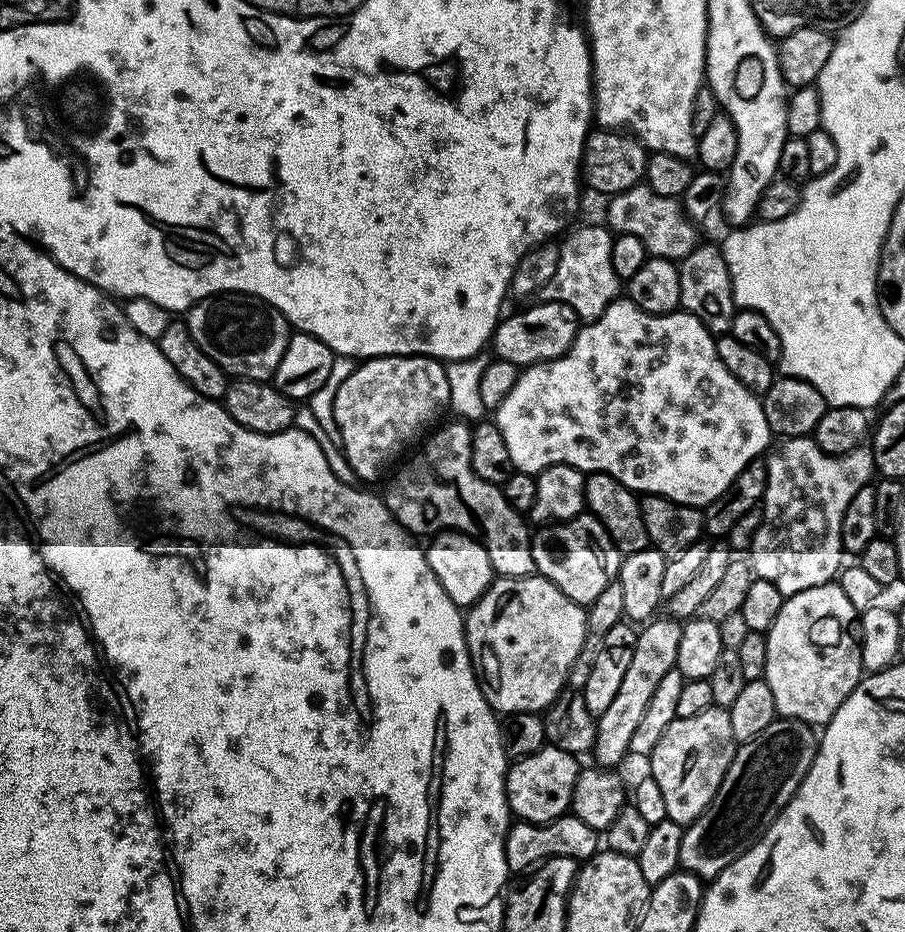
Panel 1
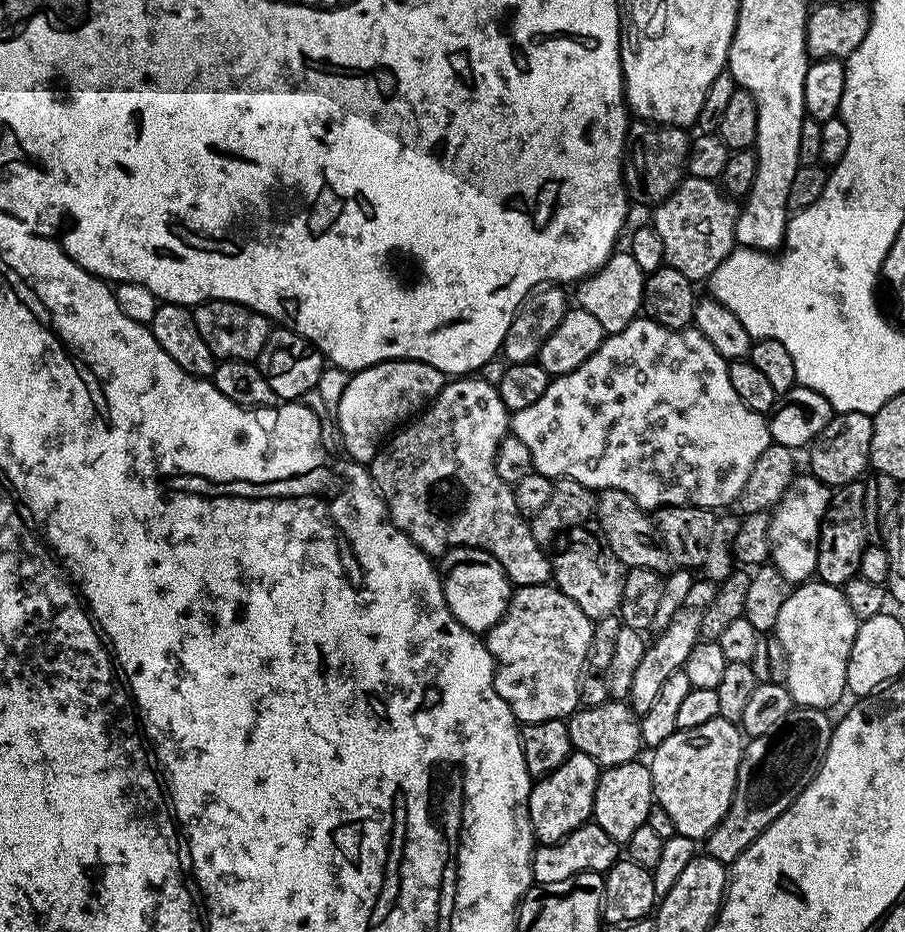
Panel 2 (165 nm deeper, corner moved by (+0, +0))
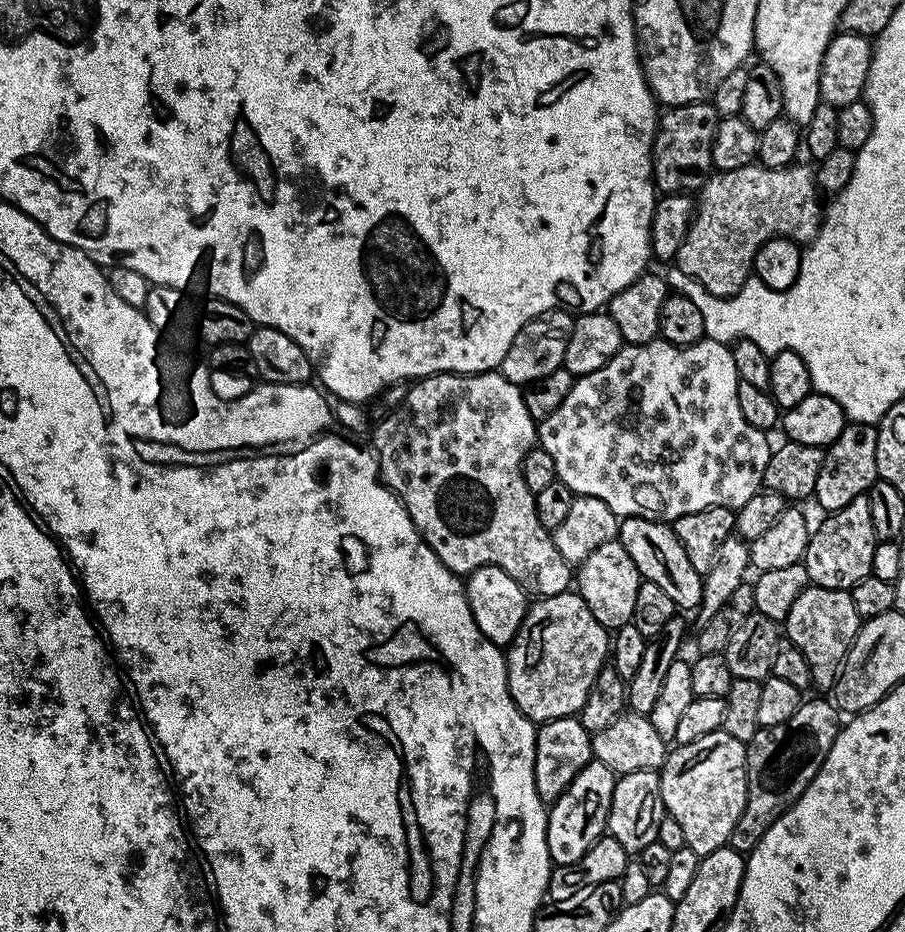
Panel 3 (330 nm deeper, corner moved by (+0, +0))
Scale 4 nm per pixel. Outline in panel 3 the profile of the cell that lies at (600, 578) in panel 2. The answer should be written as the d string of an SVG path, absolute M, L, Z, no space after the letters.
M619 539L610 542L602 542L586 562L578 565L578 571L574 576L575 591L590 606L590 614L598 618L601 626L609 630L615 630L631 624L634 614L634 601L638 598L638 586L642 577L638 566L630 559L630 554L621 546Z

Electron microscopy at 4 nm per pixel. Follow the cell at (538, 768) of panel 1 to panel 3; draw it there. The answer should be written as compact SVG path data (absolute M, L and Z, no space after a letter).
M593 758L586 766L582 766L582 770L578 770L578 778L574 778L574 782L570 782L570 786L566 786L564 793L547 809L546 846L553 865L578 862L578 858L582 858L582 854L586 854L586 850L590 850L590 846L594 846L594 842L598 842L598 838L605 835L610 814L610 798L614 798L617 779L617 773L612 772L610 766L602 766L602 762Z

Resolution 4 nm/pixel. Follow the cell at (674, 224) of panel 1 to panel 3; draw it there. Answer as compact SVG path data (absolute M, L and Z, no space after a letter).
M753 162L738 170L713 171L699 189L696 214L676 255L675 267L710 294L732 296L753 275L756 251L765 242L777 238L807 242L816 237L822 219L820 200L815 171L803 162L785 168L767 168Z

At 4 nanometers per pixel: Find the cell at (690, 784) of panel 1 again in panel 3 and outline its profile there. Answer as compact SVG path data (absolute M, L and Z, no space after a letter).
M723 730L705 734L702 738L694 738L694 742L676 744L658 771L664 811L682 826L686 837L684 847L694 850L694 854L699 856L725 847L731 841L734 826L738 826L738 818L742 818L742 810L748 801L748 750L745 741L730 738L730 734Z

